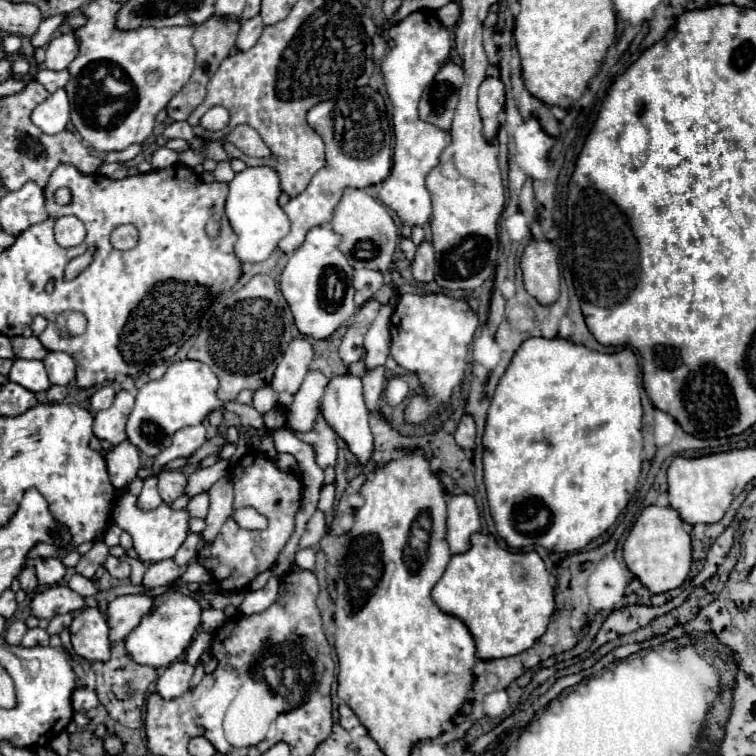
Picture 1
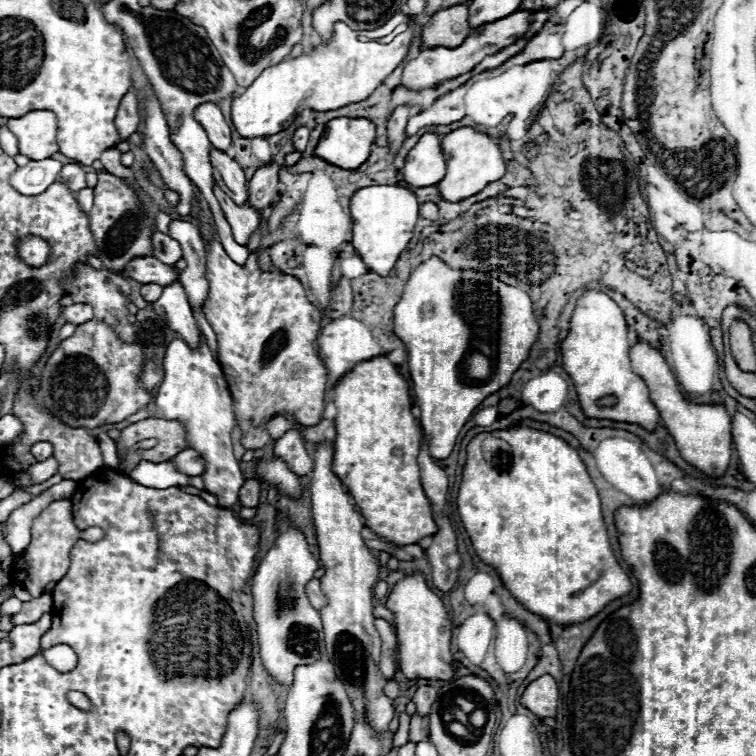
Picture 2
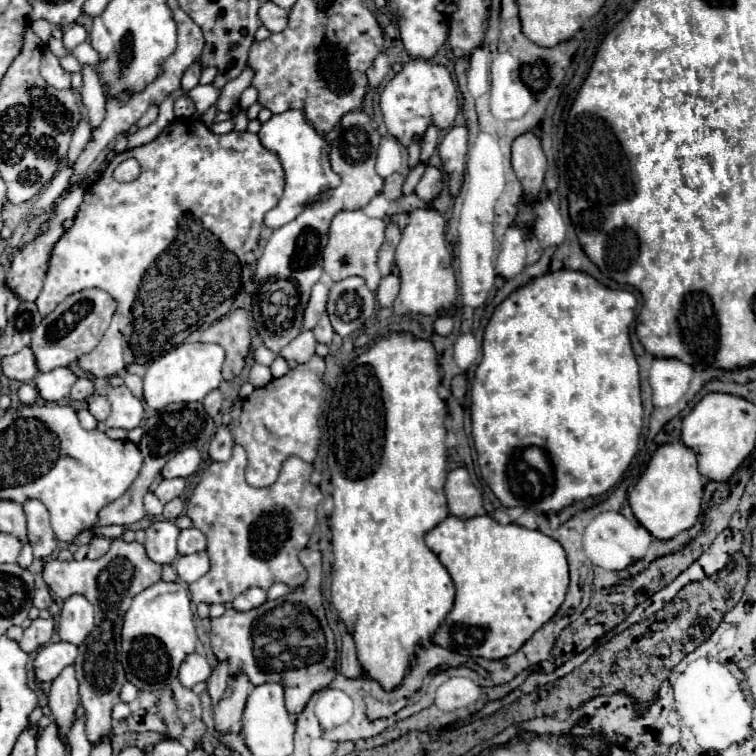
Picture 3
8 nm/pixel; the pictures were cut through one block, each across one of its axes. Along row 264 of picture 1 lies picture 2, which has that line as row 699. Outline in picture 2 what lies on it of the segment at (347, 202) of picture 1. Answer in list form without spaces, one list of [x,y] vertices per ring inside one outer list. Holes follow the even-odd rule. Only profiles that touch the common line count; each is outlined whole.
[[[326,438],[324,442],[316,444],[314,448],[314,472],[310,480],[310,492],[312,492],[312,514],[314,514],[314,526],[316,526],[316,536],[318,536],[318,546],[320,546],[320,560],[324,564],[324,578],[322,578],[322,590],[328,598],[328,604],[320,610],[322,624],[324,624],[324,634],[326,634],[326,652],[330,660],[336,666],[336,676],[344,682],[344,688],[352,700],[354,714],[358,716],[366,708],[366,718],[374,726],[378,734],[384,734],[388,730],[388,724],[394,716],[394,706],[392,700],[382,692],[386,680],[382,678],[378,670],[380,662],[380,634],[374,628],[374,584],[378,582],[378,560],[372,556],[372,552],[366,548],[360,532],[364,528],[364,518],[356,510],[356,506],[350,502],[350,496],[344,492],[342,482],[338,476],[332,472],[332,460],[334,460],[334,442]]]

